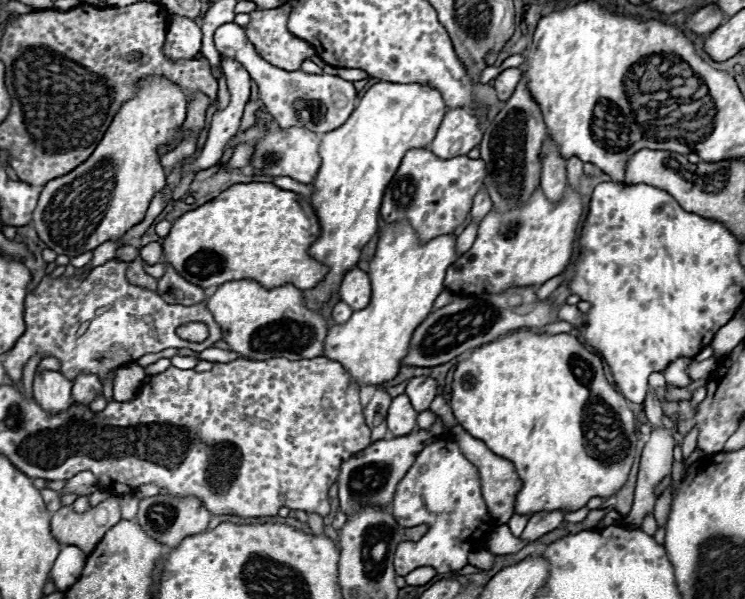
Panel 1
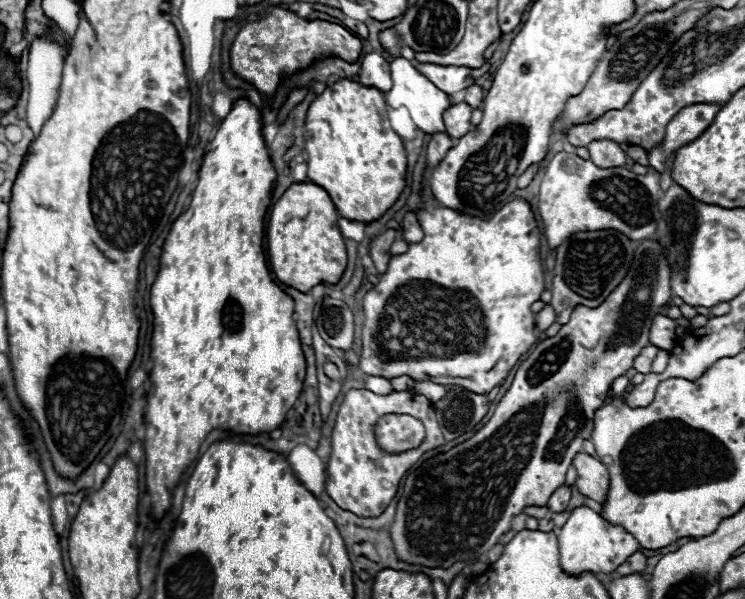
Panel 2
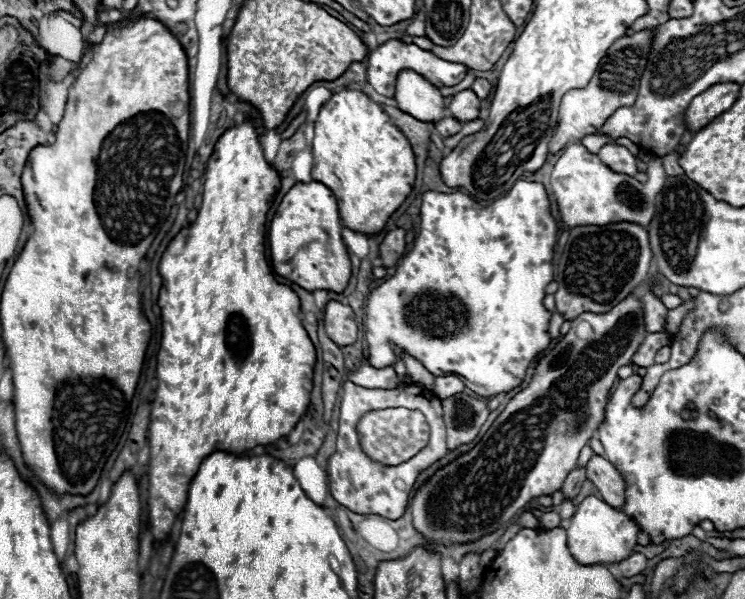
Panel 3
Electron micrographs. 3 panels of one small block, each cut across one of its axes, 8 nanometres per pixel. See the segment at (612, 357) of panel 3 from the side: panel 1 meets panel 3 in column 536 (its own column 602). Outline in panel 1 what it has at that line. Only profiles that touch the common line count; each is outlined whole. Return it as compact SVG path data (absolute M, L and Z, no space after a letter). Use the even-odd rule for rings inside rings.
M516 332L476 348L462 360L452 382L452 412L460 426L482 440L494 454L514 462L524 486L516 496L516 514L536 514L554 506L584 508L590 498L616 494L636 454L636 412L606 380L602 358L572 334Z

